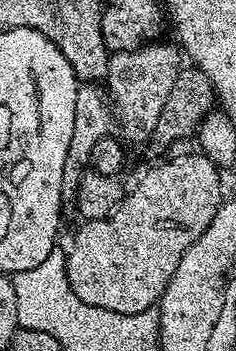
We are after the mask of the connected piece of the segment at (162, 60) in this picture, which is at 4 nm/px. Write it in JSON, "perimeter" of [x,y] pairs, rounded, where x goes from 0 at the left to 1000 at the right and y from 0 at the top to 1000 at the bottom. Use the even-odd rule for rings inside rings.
{"perimeter":[[[669,123],[610,125],[538,148],[487,145],[466,162],[441,239],[466,248],[466,285],[483,293],[483,330],[517,362],[513,385],[551,399],[631,402],[648,390],[678,313],[695,313],[695,291],[729,259],[729,234],[746,234],[763,202],[758,140],[733,123]]]}

